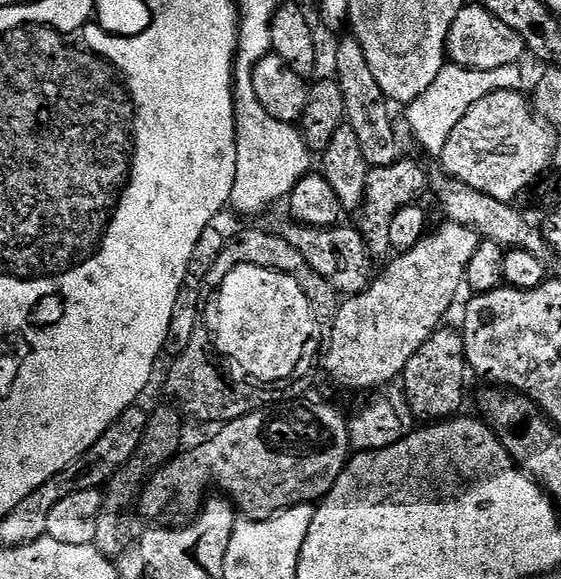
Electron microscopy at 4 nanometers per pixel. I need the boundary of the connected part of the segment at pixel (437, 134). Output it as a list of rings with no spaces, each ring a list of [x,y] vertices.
[[[455,64],[445,65],[438,79],[426,88],[426,92],[407,105],[408,126],[411,132],[424,149],[434,156],[441,155],[449,134],[478,100],[494,92],[520,90],[523,87],[524,74],[520,69],[519,65],[497,70],[476,70]]]

